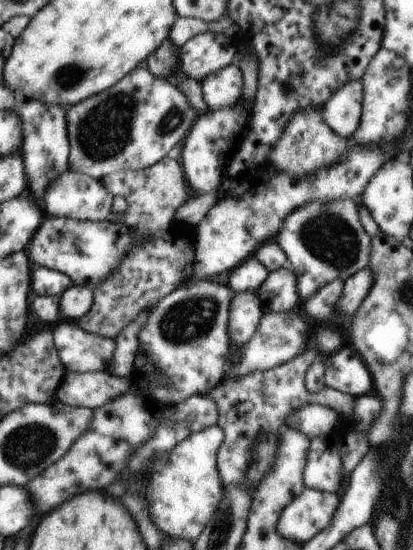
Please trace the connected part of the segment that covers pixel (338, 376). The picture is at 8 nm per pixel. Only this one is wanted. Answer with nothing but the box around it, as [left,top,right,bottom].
[323,346,373,397]

